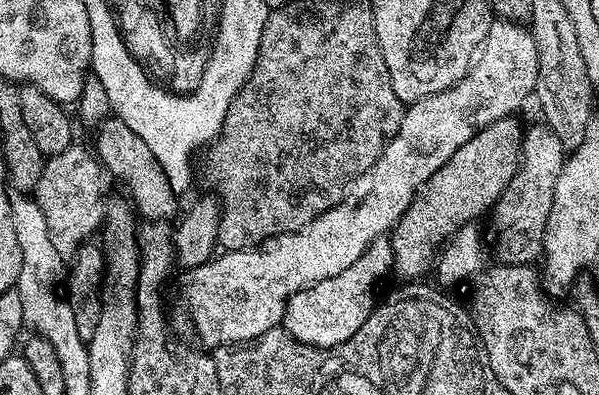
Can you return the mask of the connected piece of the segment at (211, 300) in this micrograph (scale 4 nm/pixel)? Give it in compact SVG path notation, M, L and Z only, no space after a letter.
M494 21L490 25L488 35L483 41L482 50L475 56L474 62L469 67L468 72L453 87L446 89L442 93L434 93L422 101L407 104L404 116L402 117L402 125L398 125L398 133L393 139L388 140L388 144L384 146L384 151L378 157L378 161L374 161L374 165L370 169L366 169L366 173L362 173L352 182L351 187L348 188L348 191L344 195L344 199L338 201L338 205L334 205L326 213L322 213L314 221L307 223L302 229L275 235L272 239L261 243L260 246L251 247L245 251L224 251L206 260L202 265L189 267L183 272L184 280L180 283L180 295L184 298L184 303L188 306L189 313L192 314L192 327L196 330L197 337L201 339L199 342L208 349L215 349L219 346L225 347L231 343L248 343L251 339L256 339L262 333L281 326L284 321L288 298L291 295L298 293L304 287L313 287L318 281L326 281L328 277L338 277L338 273L342 273L342 269L350 269L350 265L354 265L354 261L358 261L358 257L362 257L362 253L366 253L370 241L387 236L391 232L396 222L402 217L402 213L406 213L406 209L410 209L410 205L414 201L414 197L417 191L419 191L420 186L430 177L434 177L434 173L438 173L442 169L442 165L446 165L446 161L450 161L450 157L454 157L454 153L458 153L458 149L462 149L462 145L466 145L466 141L470 141L470 137L474 137L479 131L486 129L486 125L490 125L499 119L507 119L513 113L516 113L516 110L527 99L530 99L530 96L535 92L537 81L538 49L534 45L534 37L532 36L531 30L527 26L518 23Z

